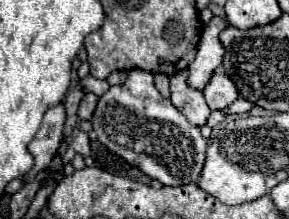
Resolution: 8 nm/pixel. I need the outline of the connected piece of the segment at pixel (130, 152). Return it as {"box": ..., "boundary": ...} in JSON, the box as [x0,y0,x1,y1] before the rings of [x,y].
{"box":[91,69,207,185],"boundary":[[[133,69],[123,85],[113,85],[99,97],[91,123],[97,131],[99,143],[123,157],[129,165],[139,167],[151,179],[157,179],[163,185],[185,185],[199,181],[207,141],[197,125],[191,125],[169,99],[159,95],[153,85],[153,73]]]}

